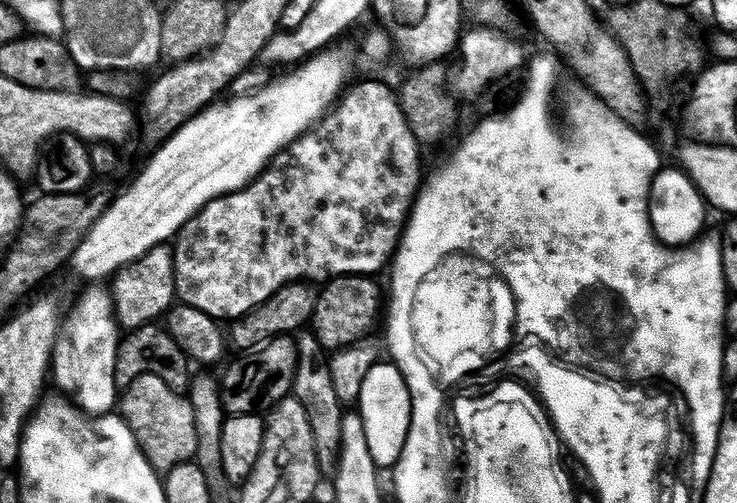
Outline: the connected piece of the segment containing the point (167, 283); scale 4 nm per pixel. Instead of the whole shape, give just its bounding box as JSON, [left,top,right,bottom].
[111,246,177,333]

